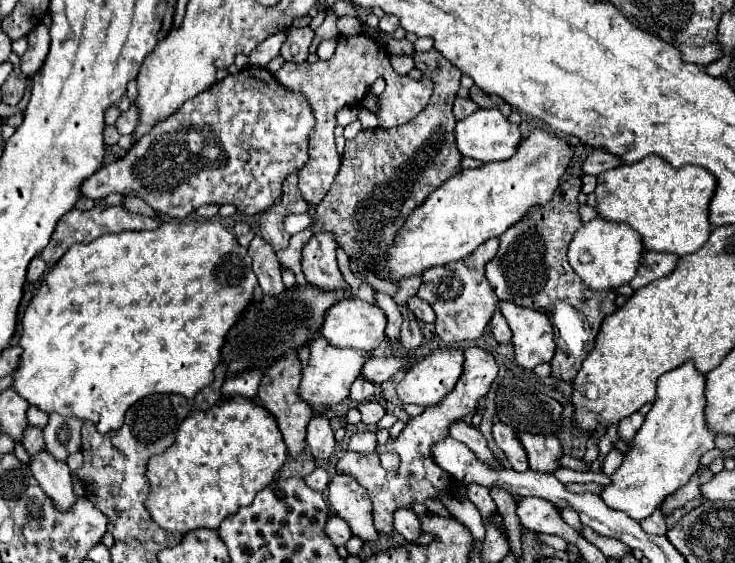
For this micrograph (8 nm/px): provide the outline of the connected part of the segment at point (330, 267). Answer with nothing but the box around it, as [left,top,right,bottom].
[302,234,350,292]

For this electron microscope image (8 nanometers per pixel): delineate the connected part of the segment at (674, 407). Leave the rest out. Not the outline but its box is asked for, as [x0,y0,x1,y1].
[600,360,714,522]

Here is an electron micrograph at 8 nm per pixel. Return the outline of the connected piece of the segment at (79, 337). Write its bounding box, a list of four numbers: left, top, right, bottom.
[12,220,258,432]

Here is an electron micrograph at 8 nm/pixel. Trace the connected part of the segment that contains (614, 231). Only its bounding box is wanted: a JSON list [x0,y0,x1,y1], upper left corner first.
[568,216,642,290]

